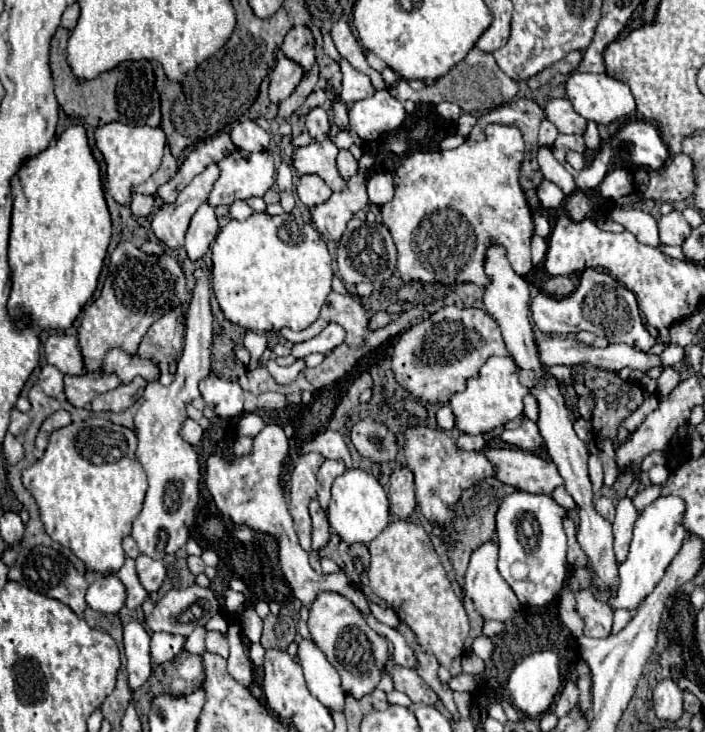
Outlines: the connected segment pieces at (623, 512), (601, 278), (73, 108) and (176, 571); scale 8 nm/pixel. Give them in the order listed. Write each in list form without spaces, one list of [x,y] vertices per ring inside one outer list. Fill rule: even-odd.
[[[629,498],[619,500],[617,504],[617,516],[613,522],[613,534],[615,534],[615,556],[617,562],[625,562],[627,554],[629,554],[629,542],[631,542],[631,532],[633,532],[633,524],[637,520],[637,510],[633,506],[633,502]]]
[[[593,268],[581,274],[579,286],[571,296],[553,298],[539,292],[531,302],[531,314],[533,314],[533,322],[545,334],[577,334],[581,330],[587,330],[607,338],[611,344],[621,342],[641,352],[649,352],[649,348],[655,346],[655,338],[647,332],[639,316],[635,294],[629,292],[623,284],[619,284],[613,276],[605,272],[597,272]]]
[[[59,28],[55,36],[51,38],[51,74],[55,82],[55,96],[63,112],[77,122],[91,124],[91,126],[105,126],[109,122],[123,122],[131,128],[135,126],[161,126],[161,106],[159,106],[159,94],[155,90],[155,78],[151,62],[129,62],[129,66],[119,66],[117,70],[103,74],[101,78],[95,78],[93,82],[81,82],[77,84],[67,62],[65,62],[65,42],[67,42],[67,30]]]
[[[177,558],[171,566],[167,566],[166,579],[159,591],[150,594],[153,602],[157,602],[172,588],[187,588],[195,583],[195,576],[187,568],[187,558]]]

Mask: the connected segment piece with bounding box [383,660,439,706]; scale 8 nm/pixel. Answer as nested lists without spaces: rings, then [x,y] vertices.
[[[391,660],[383,666],[383,672],[391,676],[395,688],[399,692],[405,692],[411,702],[423,702],[423,704],[429,704],[429,706],[437,706],[439,704],[439,698],[437,694],[427,688],[427,684],[421,680],[421,676],[411,670],[411,668],[403,668],[403,666],[393,666]]]

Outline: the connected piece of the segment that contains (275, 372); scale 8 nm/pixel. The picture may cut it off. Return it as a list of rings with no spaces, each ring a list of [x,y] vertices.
[[[271,360],[271,362],[267,364],[267,370],[269,370],[269,372],[271,372],[271,376],[275,378],[275,382],[277,382],[277,384],[283,384],[283,386],[293,384],[293,382],[297,380],[297,376],[299,376],[299,372],[301,372],[303,368],[305,368],[303,360],[297,360],[295,364],[291,364],[291,366],[287,366],[287,368],[277,366],[277,364],[275,364],[275,360]]]

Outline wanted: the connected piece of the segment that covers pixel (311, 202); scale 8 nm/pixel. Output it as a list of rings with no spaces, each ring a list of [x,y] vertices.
[[[301,176],[295,192],[297,192],[299,200],[305,206],[309,206],[309,208],[325,204],[329,200],[329,196],[331,196],[329,186],[321,178],[317,178],[317,176]]]

